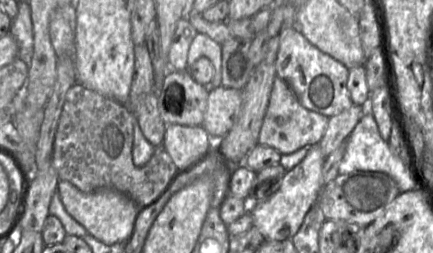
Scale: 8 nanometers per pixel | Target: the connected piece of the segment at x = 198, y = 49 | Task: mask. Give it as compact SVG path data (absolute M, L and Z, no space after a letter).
M198 33L189 48L187 59L188 70L200 57L208 58L214 66L214 76L209 88L222 86L222 45L207 35Z

